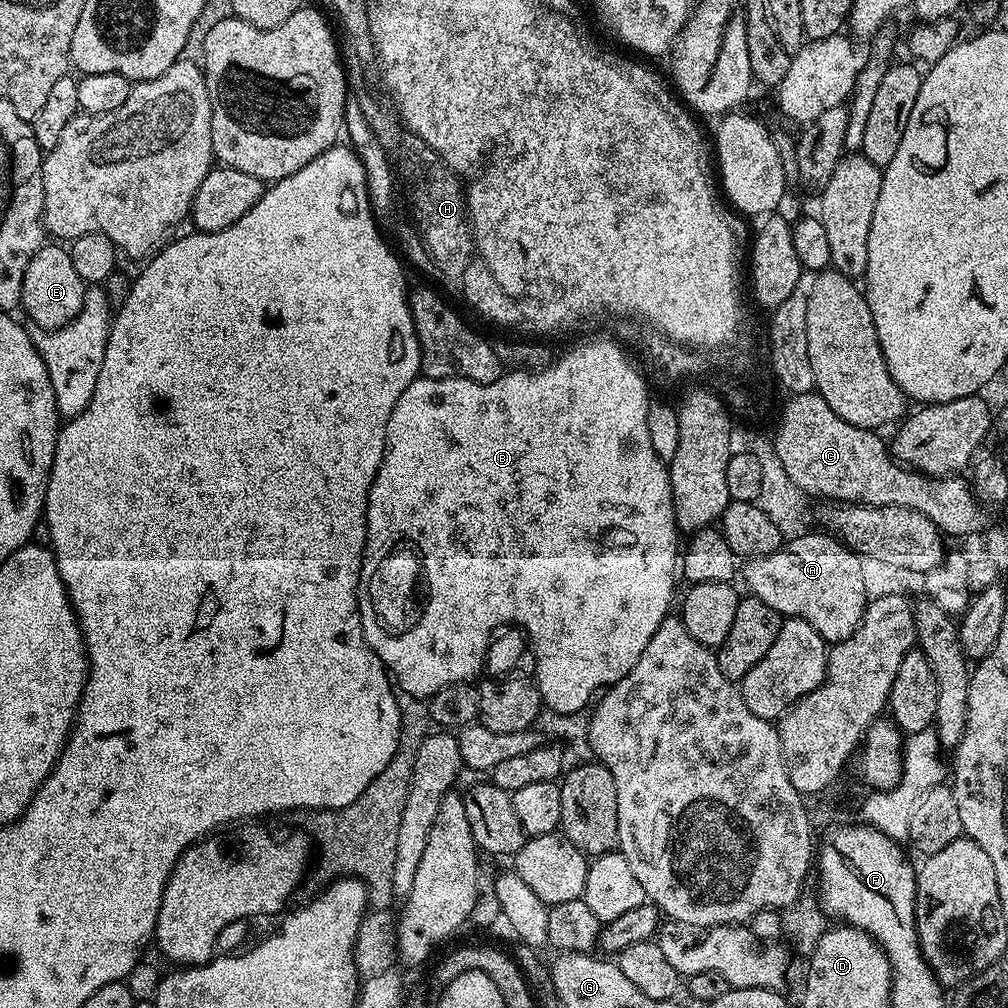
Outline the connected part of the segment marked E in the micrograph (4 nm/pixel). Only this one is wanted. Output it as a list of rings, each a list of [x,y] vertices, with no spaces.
[[[48,242],[38,250],[38,254],[34,254],[34,258],[30,258],[30,266],[26,266],[19,307],[24,308],[25,314],[36,323],[37,329],[61,328],[82,310],[85,291],[83,278],[78,270],[74,270],[71,251],[59,243]]]

